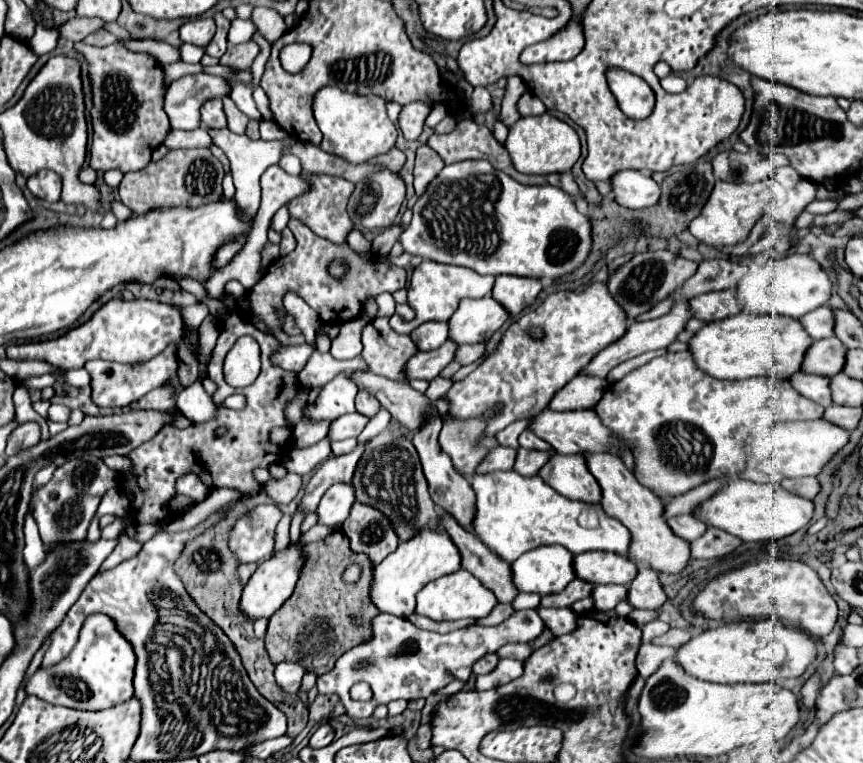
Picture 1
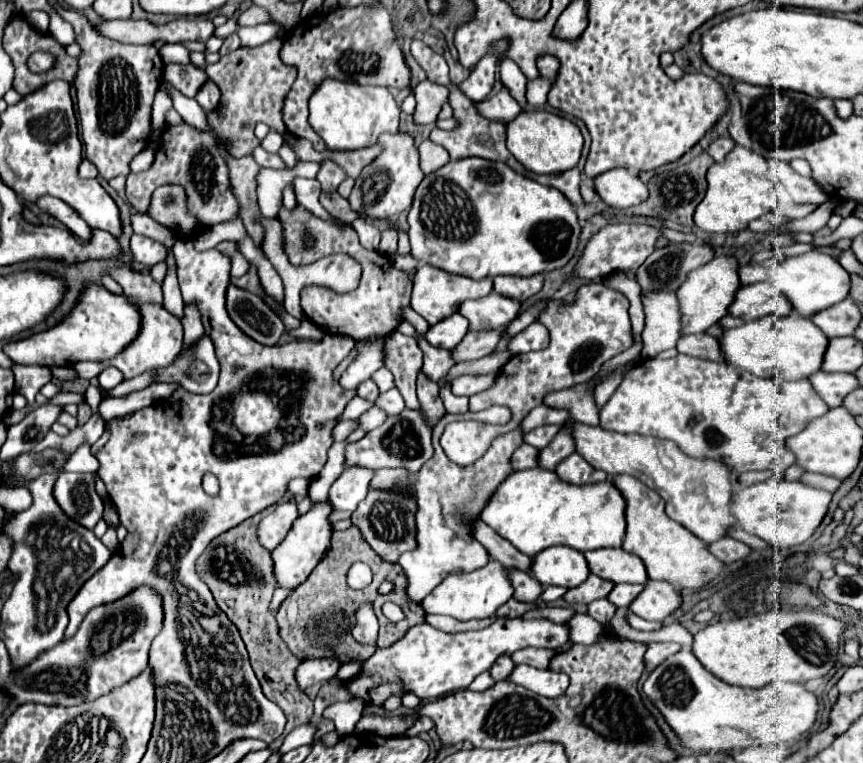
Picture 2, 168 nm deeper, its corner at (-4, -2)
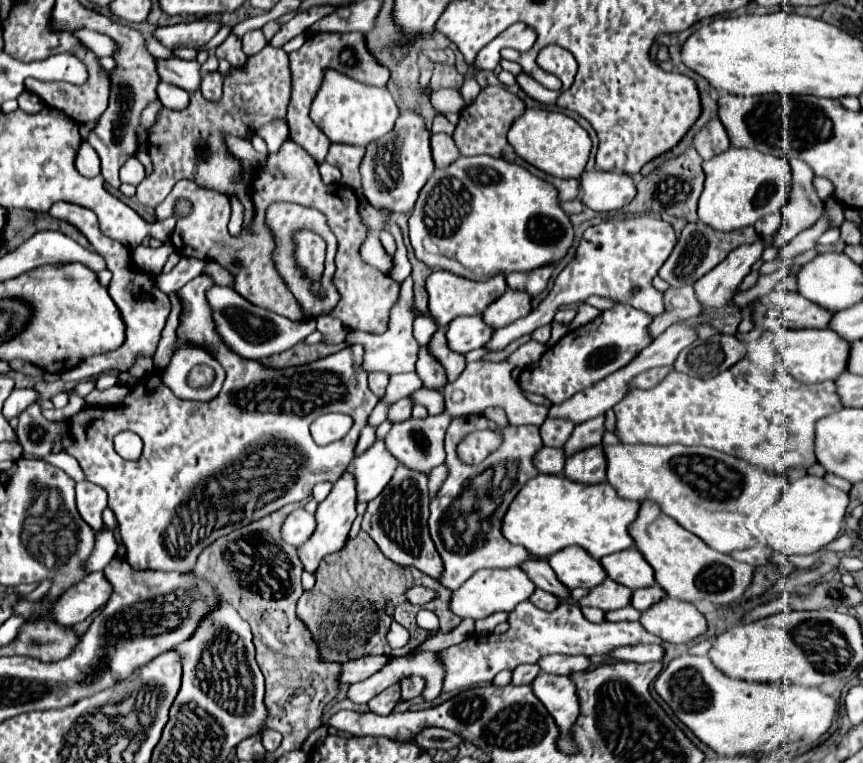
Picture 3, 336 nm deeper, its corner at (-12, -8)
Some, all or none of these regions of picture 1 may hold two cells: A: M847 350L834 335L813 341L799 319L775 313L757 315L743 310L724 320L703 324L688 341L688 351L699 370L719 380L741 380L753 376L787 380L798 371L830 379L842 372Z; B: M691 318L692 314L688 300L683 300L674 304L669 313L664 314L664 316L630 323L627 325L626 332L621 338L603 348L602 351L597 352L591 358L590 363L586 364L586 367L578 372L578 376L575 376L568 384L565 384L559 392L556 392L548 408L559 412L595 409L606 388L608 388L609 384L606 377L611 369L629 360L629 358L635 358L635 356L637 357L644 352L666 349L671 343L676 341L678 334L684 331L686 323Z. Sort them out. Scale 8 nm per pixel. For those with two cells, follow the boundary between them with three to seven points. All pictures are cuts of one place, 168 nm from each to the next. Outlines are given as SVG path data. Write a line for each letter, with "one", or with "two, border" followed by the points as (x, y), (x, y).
A: two, border (813, 341), (802, 356), (800, 370)
B: two, border (578, 374), (582, 373), (605, 379)

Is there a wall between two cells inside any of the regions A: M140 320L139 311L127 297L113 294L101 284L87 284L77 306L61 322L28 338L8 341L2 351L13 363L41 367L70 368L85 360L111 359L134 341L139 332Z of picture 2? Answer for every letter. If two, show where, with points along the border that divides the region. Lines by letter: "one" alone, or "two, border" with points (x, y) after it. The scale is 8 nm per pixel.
A: one

